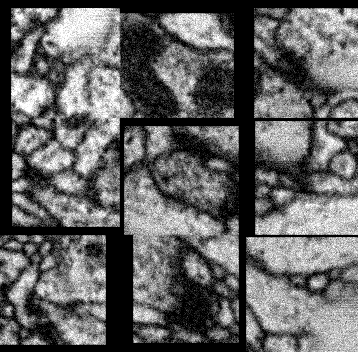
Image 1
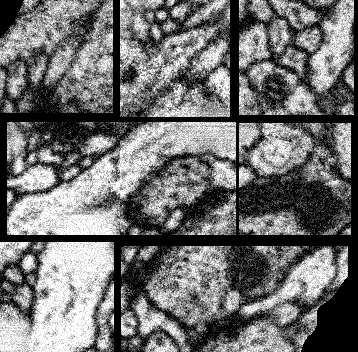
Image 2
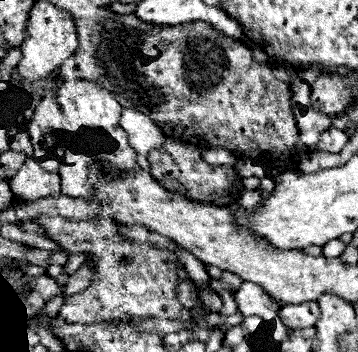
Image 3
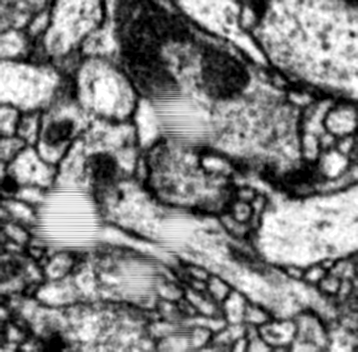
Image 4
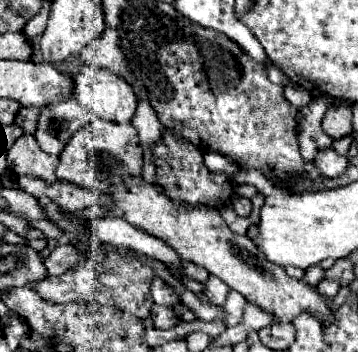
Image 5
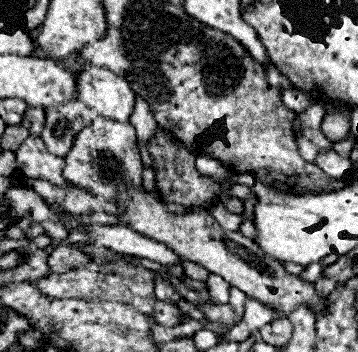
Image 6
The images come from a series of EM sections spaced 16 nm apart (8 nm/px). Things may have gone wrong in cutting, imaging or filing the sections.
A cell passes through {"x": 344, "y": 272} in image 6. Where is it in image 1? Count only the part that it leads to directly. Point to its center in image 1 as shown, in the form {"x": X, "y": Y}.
{"x": 354, "y": 274}

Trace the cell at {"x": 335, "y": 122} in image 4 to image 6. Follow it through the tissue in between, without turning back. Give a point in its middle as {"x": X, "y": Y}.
{"x": 334, "y": 127}

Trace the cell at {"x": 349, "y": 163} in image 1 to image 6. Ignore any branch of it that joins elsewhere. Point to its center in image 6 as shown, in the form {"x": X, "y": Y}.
{"x": 335, "y": 167}

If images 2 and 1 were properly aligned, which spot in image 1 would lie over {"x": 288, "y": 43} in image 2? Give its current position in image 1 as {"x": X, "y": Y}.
{"x": 32, "y": 128}

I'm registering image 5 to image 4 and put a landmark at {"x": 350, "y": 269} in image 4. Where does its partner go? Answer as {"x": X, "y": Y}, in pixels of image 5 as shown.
{"x": 349, "y": 269}

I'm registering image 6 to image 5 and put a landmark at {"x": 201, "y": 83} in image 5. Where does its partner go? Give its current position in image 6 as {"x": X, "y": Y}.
{"x": 201, "y": 85}

